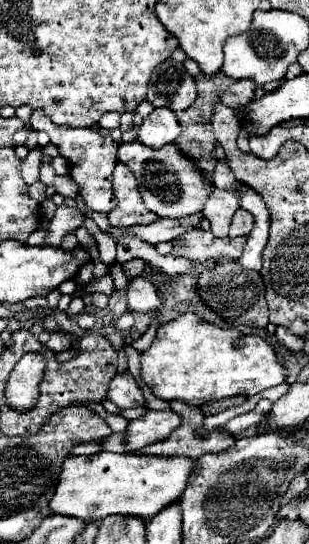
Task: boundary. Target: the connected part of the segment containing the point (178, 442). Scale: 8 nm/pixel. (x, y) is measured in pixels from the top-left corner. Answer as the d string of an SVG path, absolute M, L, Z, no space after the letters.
M173 401L171 409L181 417L179 429L175 429L167 439L159 441L157 445L151 445L147 449L141 449L139 453L145 455L183 455L189 459L199 459L205 453L223 453L231 445L235 445L235 437L227 433L225 429L205 429L203 419L205 415L199 411L199 407L183 405L181 401Z

